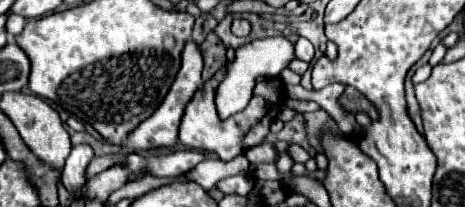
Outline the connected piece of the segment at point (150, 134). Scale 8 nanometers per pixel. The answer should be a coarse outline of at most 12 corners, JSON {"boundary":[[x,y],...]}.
{"boundary":[[187,41],[161,107],[129,133],[121,151],[93,157],[85,179],[131,153],[177,143],[183,111],[203,85],[199,47]]}

